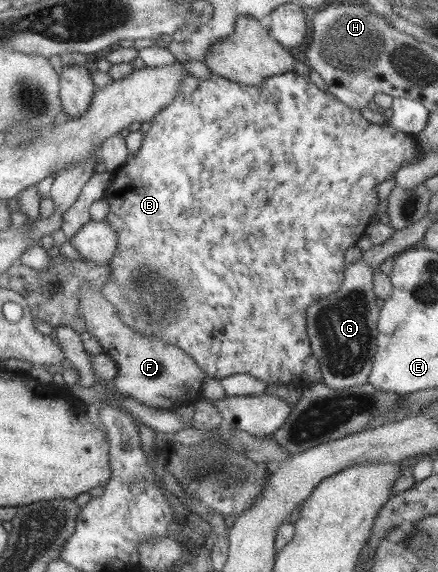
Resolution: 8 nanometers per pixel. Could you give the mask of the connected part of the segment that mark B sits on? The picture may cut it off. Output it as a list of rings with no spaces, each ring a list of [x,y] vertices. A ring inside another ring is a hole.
[[[293,70],[268,76],[256,87],[231,82],[218,75],[202,80],[186,74],[172,102],[160,110],[149,124],[150,129],[143,135],[138,152],[129,154],[124,165],[110,175],[111,180],[102,194],[110,207],[105,222],[118,238],[116,252],[106,264],[110,267],[110,276],[100,290],[102,297],[114,305],[118,319],[122,319],[124,325],[146,337],[158,337],[176,346],[192,357],[208,377],[221,379],[232,374],[248,374],[266,384],[292,385],[301,390],[322,381],[319,363],[310,352],[304,332],[306,306],[340,288],[345,269],[344,252],[366,233],[370,218],[377,210],[378,196],[374,188],[392,178],[400,168],[416,165],[421,160],[414,136],[367,122],[359,111],[351,110],[332,94],[322,92],[309,77]]]

